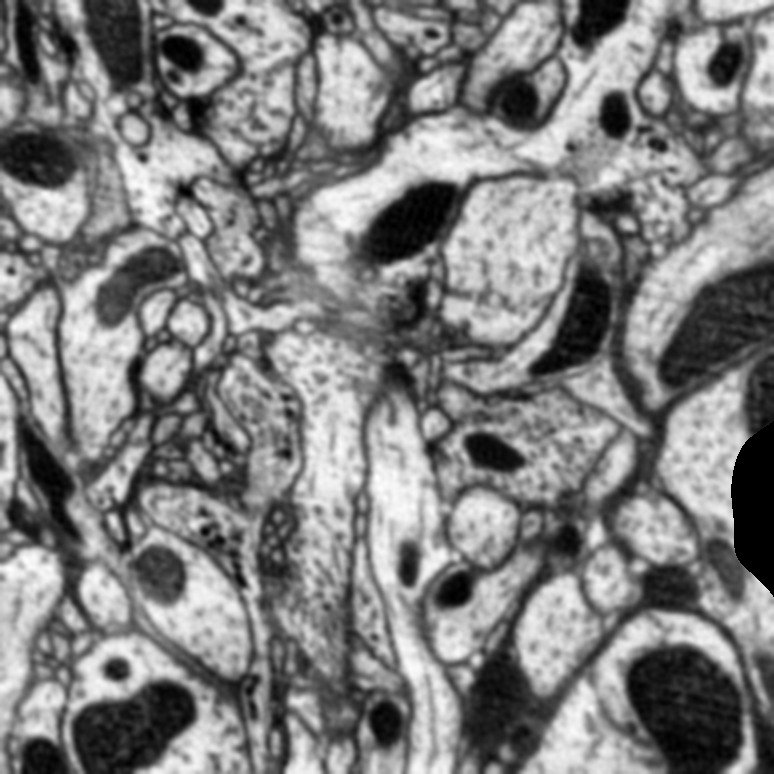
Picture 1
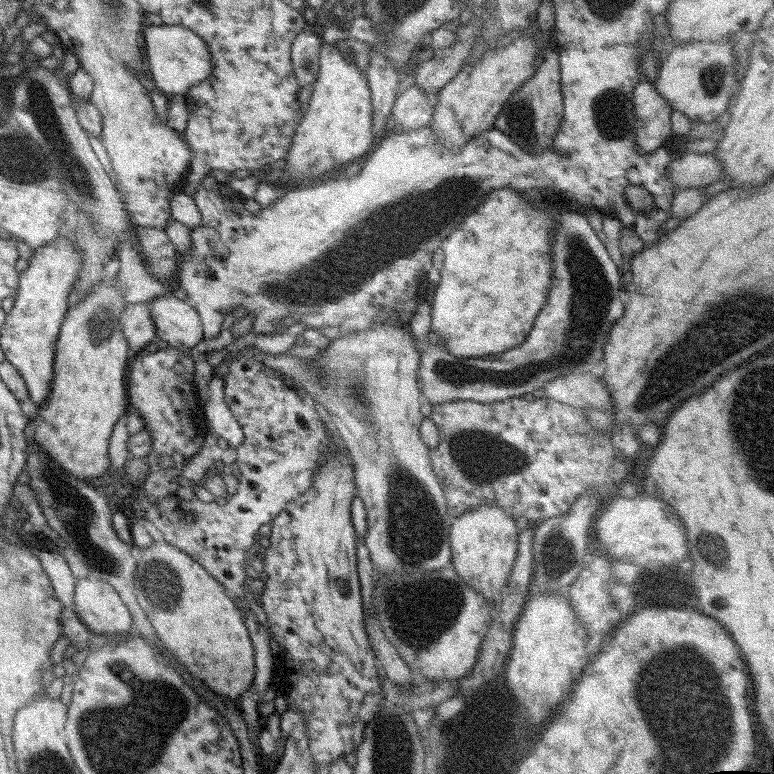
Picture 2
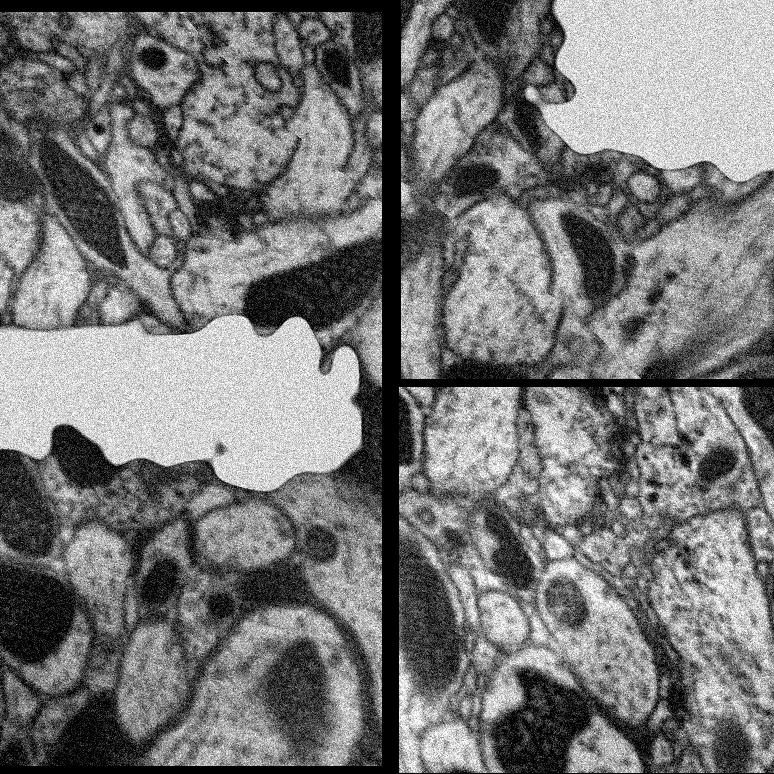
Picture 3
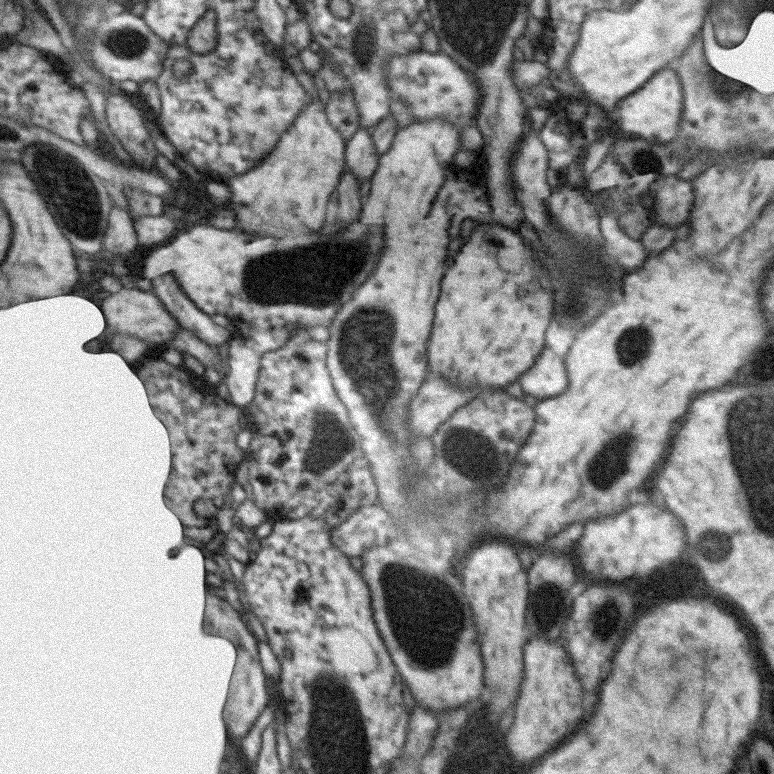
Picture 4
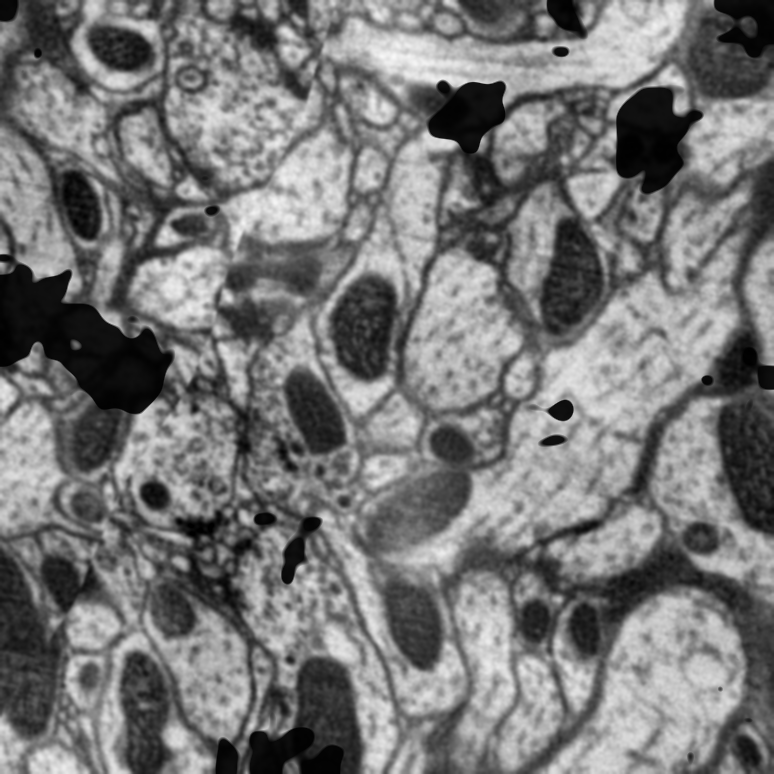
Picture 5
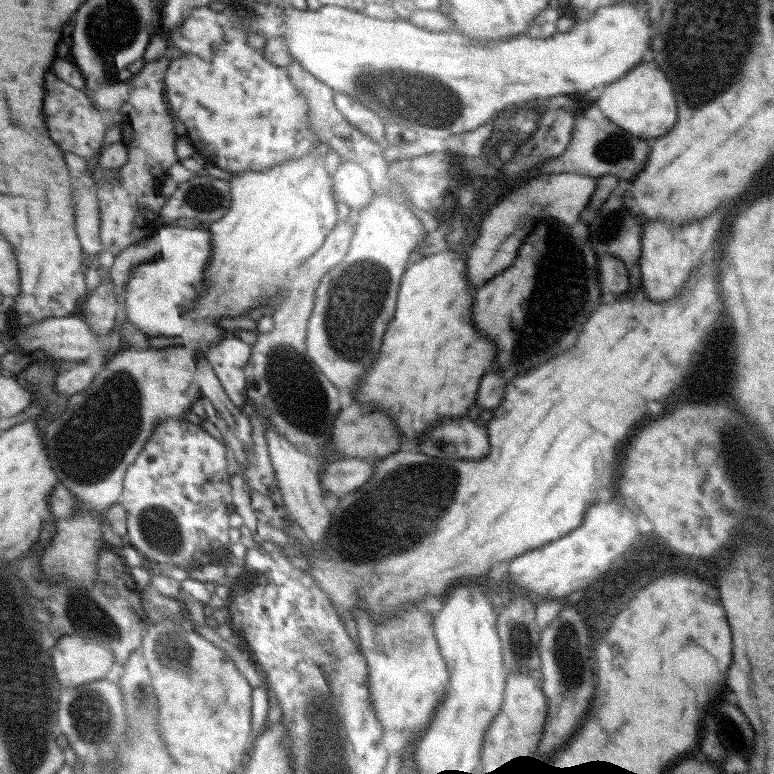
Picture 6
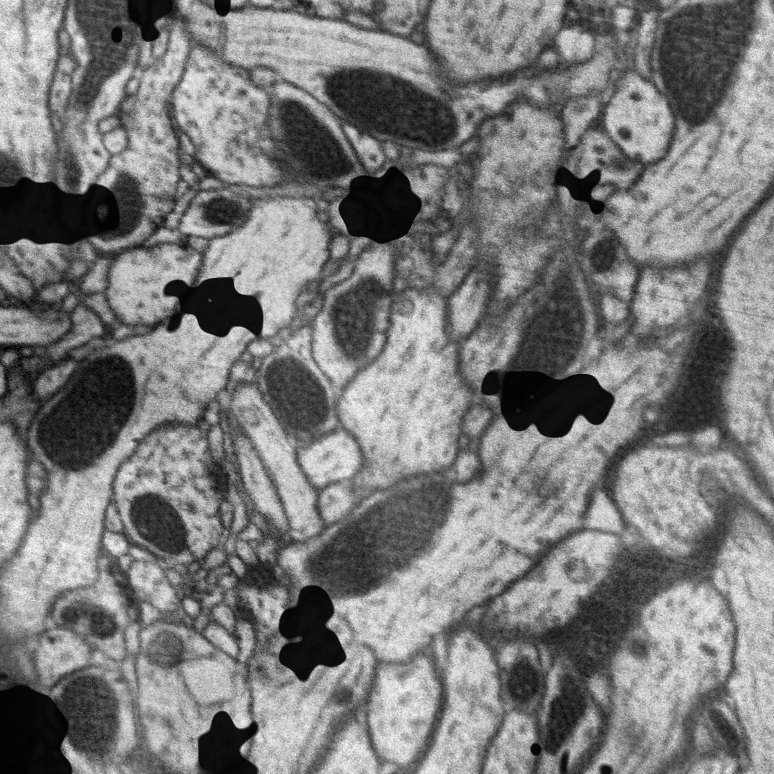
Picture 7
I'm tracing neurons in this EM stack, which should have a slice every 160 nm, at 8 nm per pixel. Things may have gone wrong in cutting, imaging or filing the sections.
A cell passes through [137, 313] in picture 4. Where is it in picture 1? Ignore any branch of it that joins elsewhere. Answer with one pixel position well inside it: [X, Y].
[191, 324]

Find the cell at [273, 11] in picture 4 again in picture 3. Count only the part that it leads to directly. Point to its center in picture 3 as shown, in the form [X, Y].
[288, 40]

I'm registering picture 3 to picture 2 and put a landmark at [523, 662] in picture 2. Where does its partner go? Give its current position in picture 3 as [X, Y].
[137, 660]

